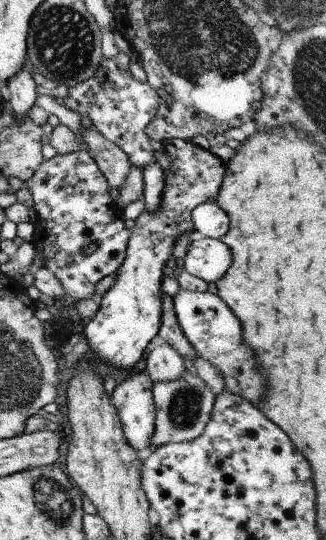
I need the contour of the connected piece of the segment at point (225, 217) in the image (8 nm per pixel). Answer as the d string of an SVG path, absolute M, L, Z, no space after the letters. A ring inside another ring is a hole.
M216 201L197 205L191 213L194 229L204 238L220 239L230 229L229 213Z

